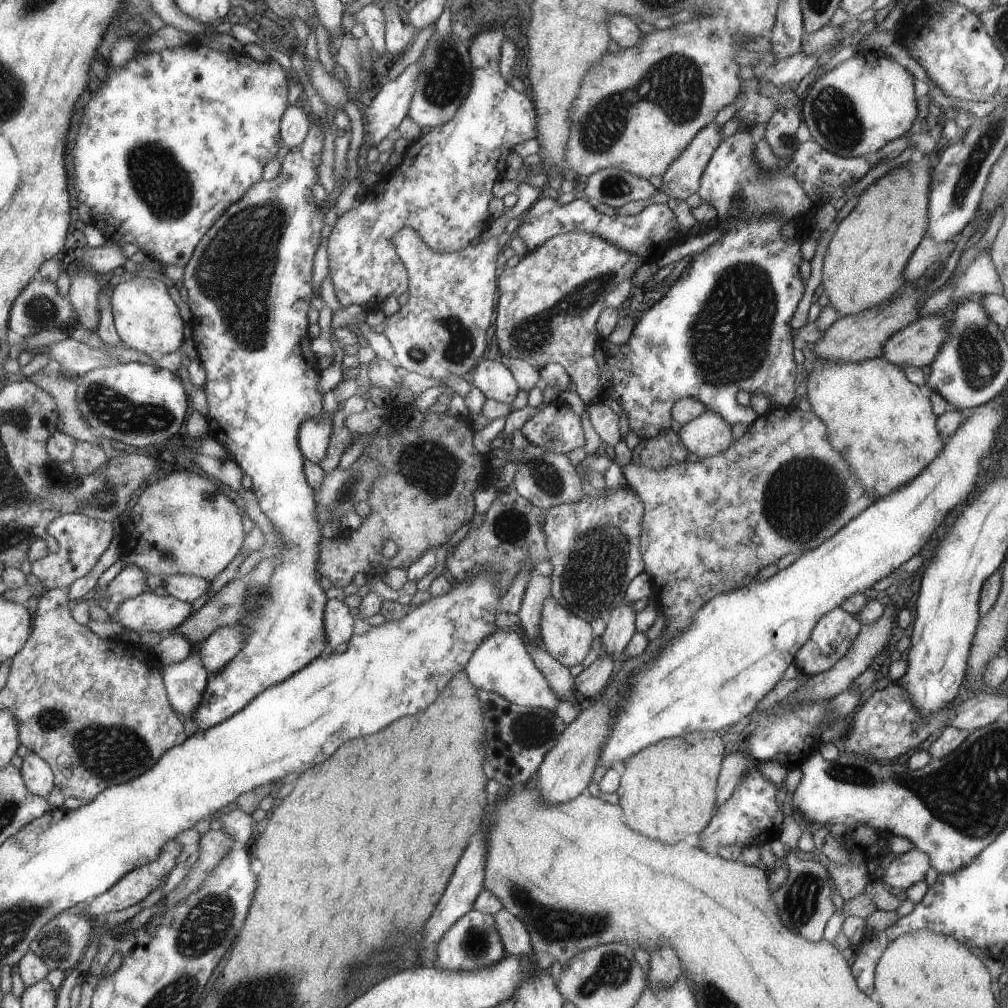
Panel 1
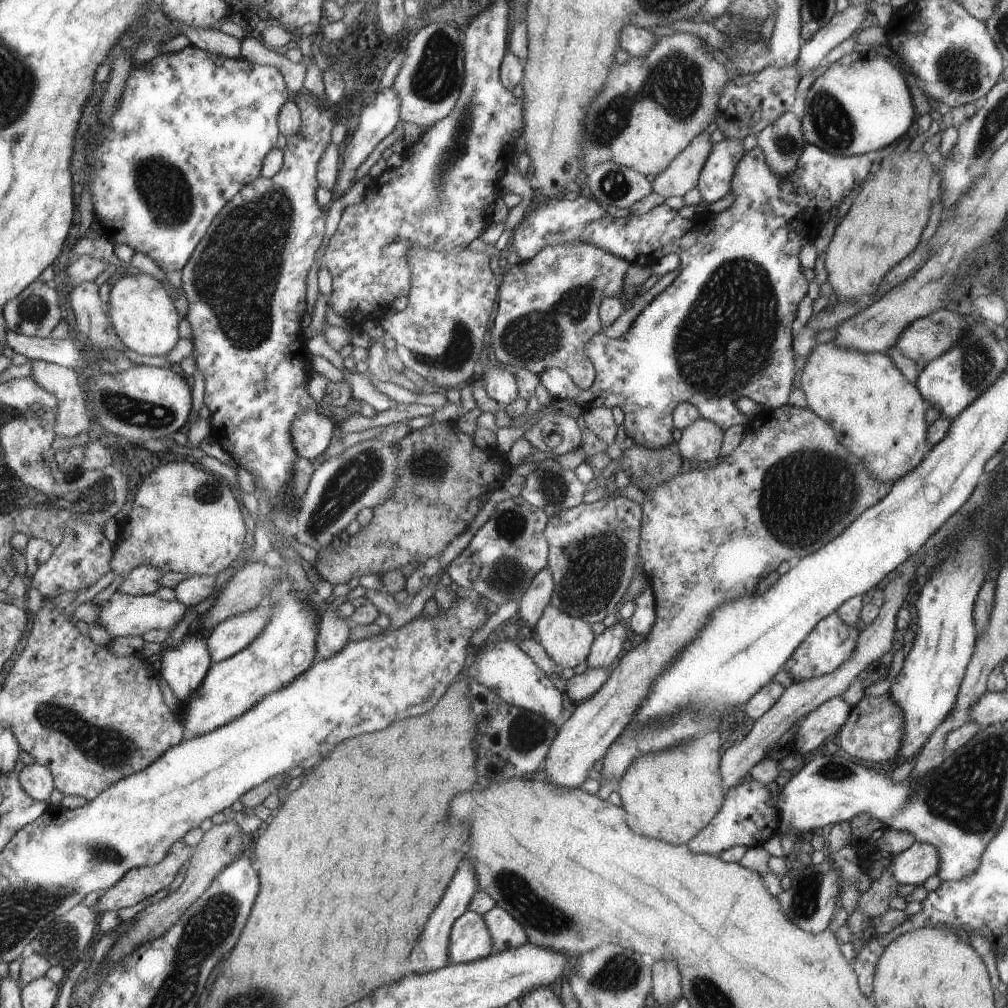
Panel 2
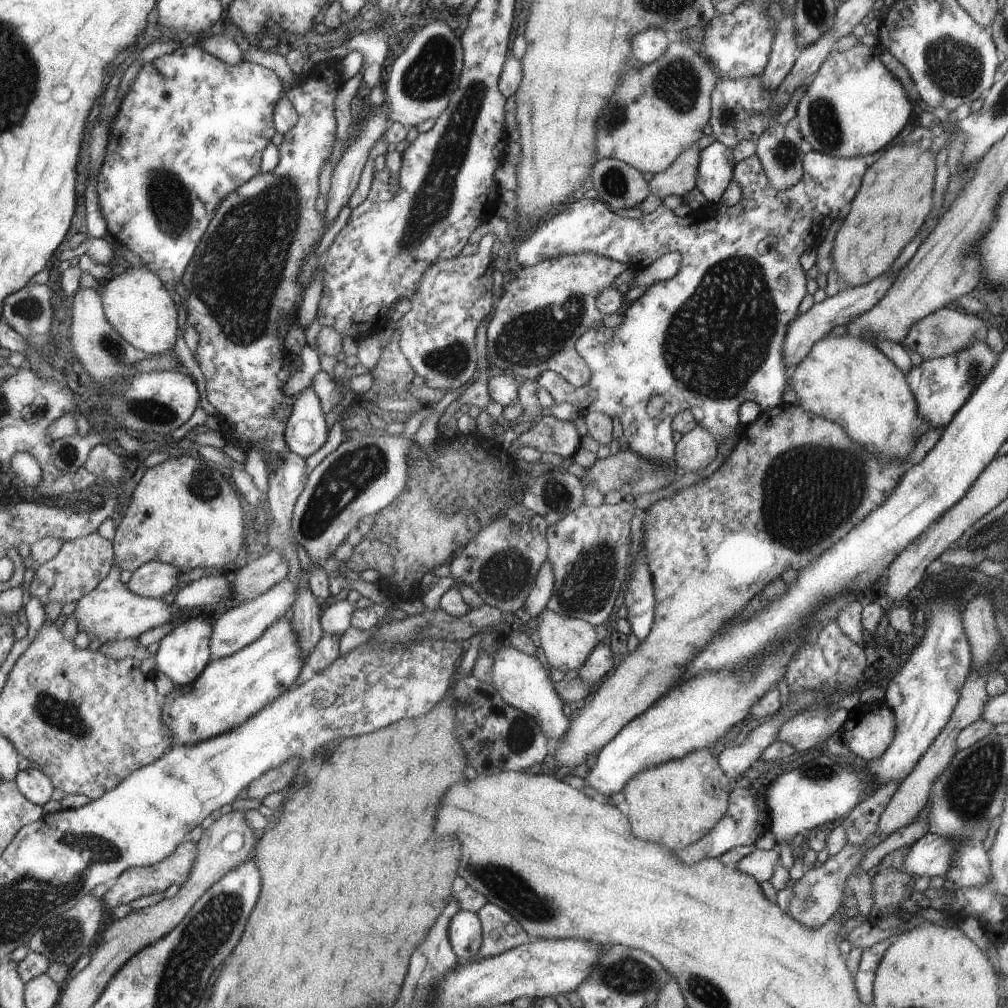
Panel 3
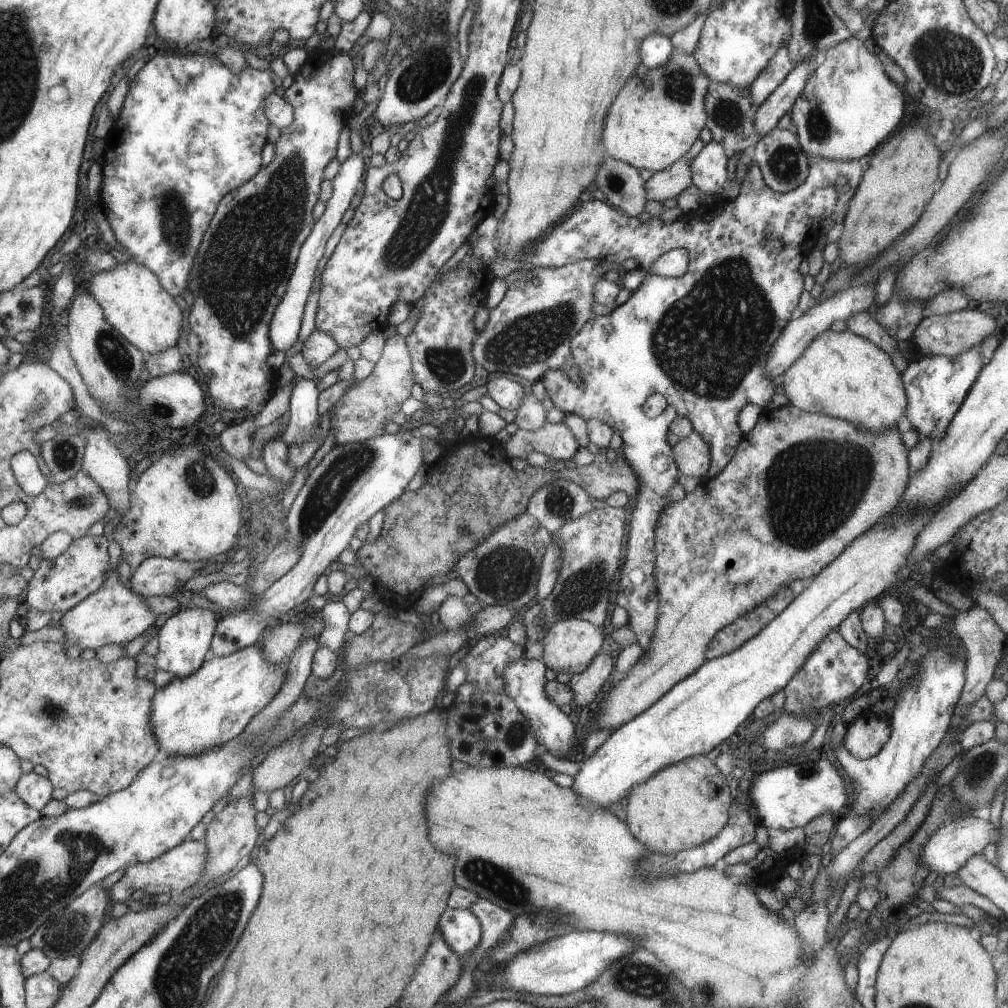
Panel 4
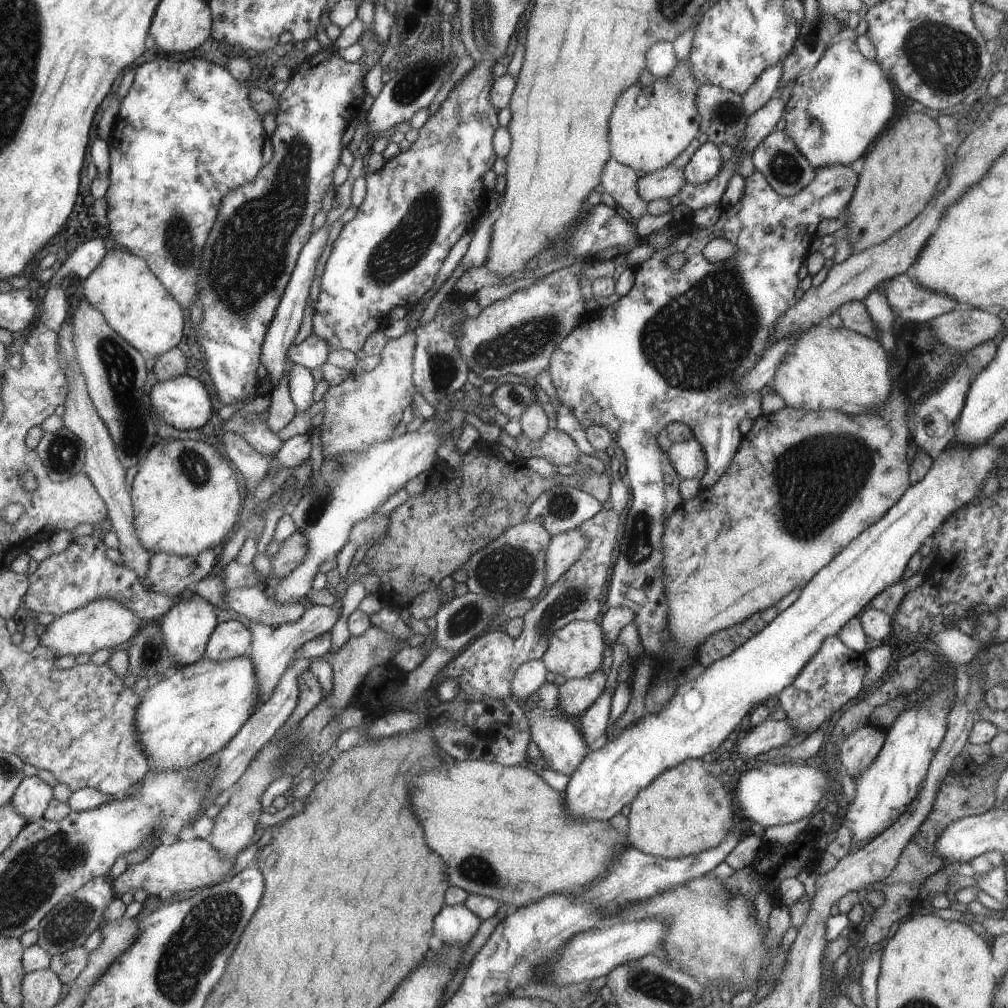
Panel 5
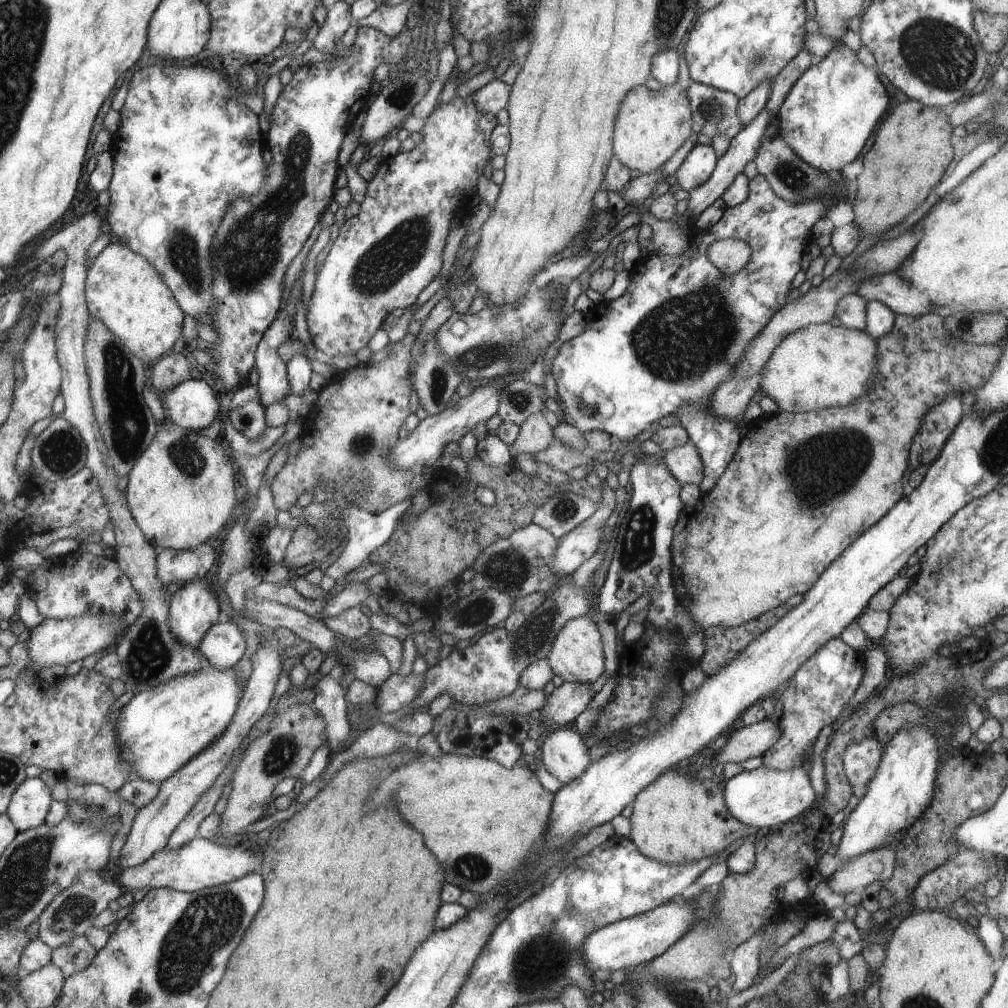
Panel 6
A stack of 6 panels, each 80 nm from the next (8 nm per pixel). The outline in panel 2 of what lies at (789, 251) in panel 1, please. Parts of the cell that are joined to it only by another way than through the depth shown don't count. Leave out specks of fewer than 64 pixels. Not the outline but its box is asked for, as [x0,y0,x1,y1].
[510,144,870,449]

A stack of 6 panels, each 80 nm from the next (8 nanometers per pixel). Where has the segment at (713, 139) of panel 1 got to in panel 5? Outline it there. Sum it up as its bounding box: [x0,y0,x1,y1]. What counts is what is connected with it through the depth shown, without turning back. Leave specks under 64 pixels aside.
[638,166,684,203]

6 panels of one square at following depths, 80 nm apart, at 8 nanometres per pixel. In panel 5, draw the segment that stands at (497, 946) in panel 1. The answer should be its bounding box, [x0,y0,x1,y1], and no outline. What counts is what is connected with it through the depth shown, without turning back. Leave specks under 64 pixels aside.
[434,906,483,947]

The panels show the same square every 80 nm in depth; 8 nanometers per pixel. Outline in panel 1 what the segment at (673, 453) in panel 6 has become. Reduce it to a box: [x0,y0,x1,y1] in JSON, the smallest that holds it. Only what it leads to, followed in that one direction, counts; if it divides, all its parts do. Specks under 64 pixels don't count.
[680,411,732,458]

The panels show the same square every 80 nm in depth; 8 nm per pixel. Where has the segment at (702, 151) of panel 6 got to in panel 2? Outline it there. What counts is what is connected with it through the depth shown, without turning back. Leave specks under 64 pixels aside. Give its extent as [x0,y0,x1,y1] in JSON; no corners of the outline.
[697,139,745,202]

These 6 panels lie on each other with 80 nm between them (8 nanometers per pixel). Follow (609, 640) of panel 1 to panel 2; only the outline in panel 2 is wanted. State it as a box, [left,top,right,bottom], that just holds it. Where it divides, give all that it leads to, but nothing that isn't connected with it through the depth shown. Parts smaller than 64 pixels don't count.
[588,616,627,669]

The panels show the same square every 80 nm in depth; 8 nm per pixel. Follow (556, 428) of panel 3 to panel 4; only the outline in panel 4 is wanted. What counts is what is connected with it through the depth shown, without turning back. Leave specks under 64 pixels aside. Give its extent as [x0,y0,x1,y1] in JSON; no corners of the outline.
[506,422,579,460]

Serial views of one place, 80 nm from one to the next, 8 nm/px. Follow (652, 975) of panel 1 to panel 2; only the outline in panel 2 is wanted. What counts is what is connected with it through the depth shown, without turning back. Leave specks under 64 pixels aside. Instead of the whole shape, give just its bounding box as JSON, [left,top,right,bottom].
[652,960,683,1007]

